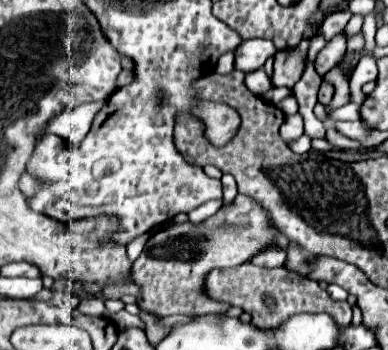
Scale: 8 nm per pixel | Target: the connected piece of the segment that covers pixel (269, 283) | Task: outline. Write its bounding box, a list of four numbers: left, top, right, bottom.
[206,262,352,328]

